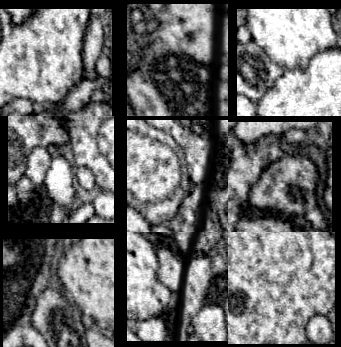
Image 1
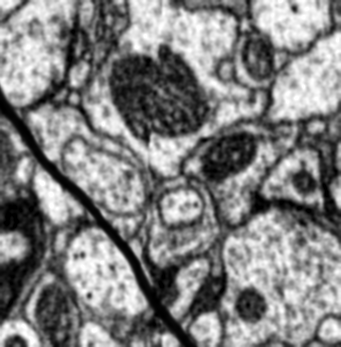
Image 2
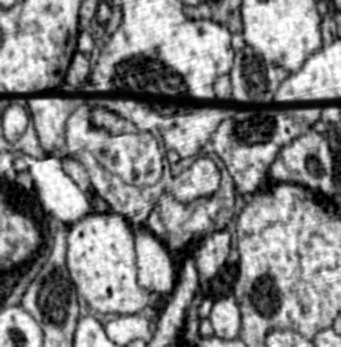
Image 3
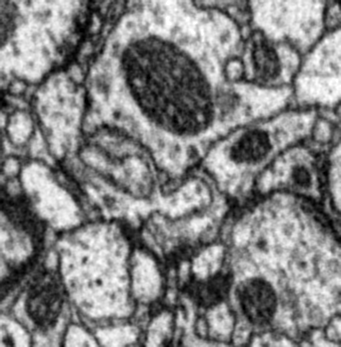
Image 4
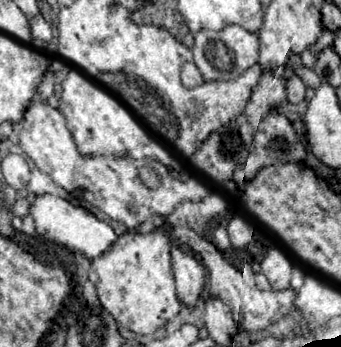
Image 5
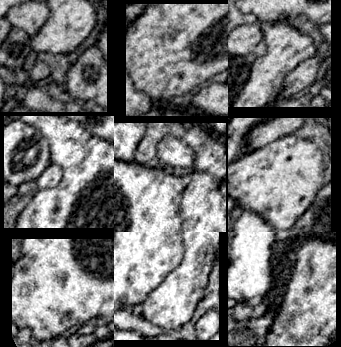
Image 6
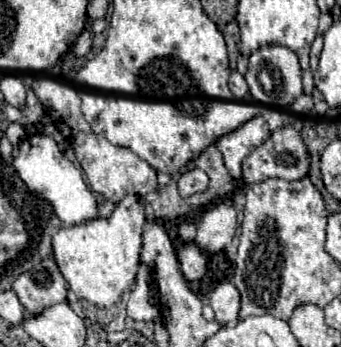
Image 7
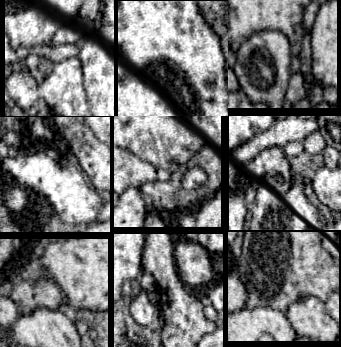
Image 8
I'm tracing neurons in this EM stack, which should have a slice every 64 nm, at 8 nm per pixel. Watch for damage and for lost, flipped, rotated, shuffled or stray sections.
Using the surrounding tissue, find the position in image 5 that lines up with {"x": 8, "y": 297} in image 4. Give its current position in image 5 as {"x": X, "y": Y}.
{"x": 59, "y": 339}

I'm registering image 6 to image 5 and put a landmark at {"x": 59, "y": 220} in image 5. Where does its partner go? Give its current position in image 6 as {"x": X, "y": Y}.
{"x": 249, "y": 268}

